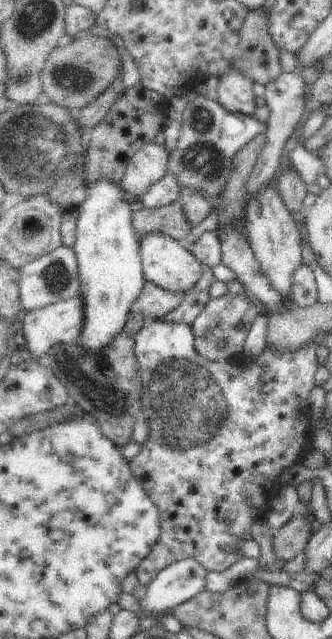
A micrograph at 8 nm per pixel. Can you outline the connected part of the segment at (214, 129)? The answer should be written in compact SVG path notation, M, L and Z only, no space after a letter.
M199 96L184 110L184 123L177 147L171 152L169 174L174 174L184 189L198 189L214 208L227 191L235 158L258 136L267 132L269 122L241 112L228 110L219 100Z

